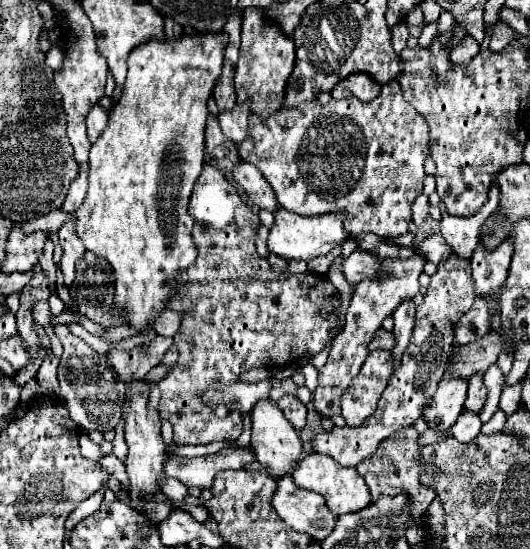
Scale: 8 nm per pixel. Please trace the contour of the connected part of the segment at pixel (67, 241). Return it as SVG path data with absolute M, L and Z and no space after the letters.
M67 221L67 223L61 225L61 229L59 229L59 243L63 247L63 257L61 257L63 279L65 279L65 285L69 287L73 283L73 277L75 277L75 261L81 259L83 253L85 253L83 241L77 237L73 221Z

